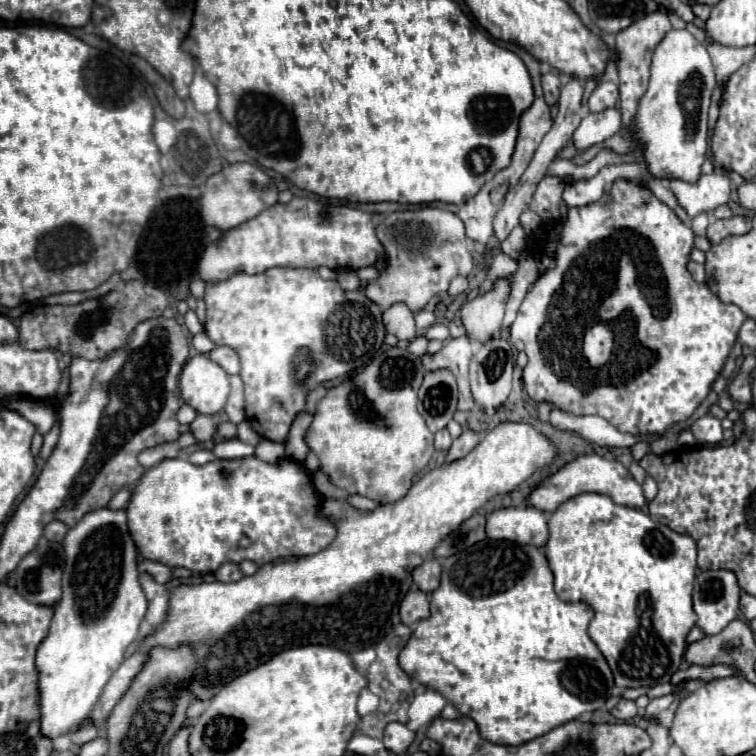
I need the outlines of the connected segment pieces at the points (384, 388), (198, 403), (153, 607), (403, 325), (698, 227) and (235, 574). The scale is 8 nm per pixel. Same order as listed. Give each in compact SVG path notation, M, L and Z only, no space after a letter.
M389 347L379 353L361 373L327 391L325 399L317 405L317 413L307 433L307 445L319 457L321 471L331 477L333 485L379 503L395 503L407 495L415 475L427 467L435 451L433 433L417 413L417 391L423 375L423 367L413 367L413 353L409 349Z
M207 355L189 359L179 379L181 397L201 415L217 415L229 397L229 375Z
M141 573L141 587L147 595L147 601L149 601L149 609L147 609L147 615L145 615L145 621L149 625L159 625L163 619L165 619L165 613L167 613L167 603L169 603L169 591L165 585L159 585L151 579L151 575L147 573Z
M395 303L387 311L383 311L383 323L387 333L395 335L397 339L411 341L417 335L413 313L403 303Z
M701 213L691 221L691 229L693 229L695 235L705 235L707 225L709 225L709 215L707 213Z
M225 563L225 565L221 565L221 567L215 571L215 579L221 581L221 583L235 583L235 581L239 581L241 577L243 577L243 575L241 575L237 563Z

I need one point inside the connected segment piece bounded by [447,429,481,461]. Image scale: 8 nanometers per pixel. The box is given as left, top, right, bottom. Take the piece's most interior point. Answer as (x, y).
(468, 439)

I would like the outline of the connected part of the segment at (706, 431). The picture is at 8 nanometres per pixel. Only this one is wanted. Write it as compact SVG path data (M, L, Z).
M705 415L705 417L699 417L691 427L691 433L695 435L695 439L699 443L705 443L705 445L717 445L721 443L723 439L723 427L721 427L721 421L713 415Z

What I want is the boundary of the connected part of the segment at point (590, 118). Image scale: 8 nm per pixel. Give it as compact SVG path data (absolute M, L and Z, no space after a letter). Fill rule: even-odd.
M609 107L601 113L589 113L581 125L573 133L573 145L583 151L591 145L603 143L621 131L621 111L617 107Z

